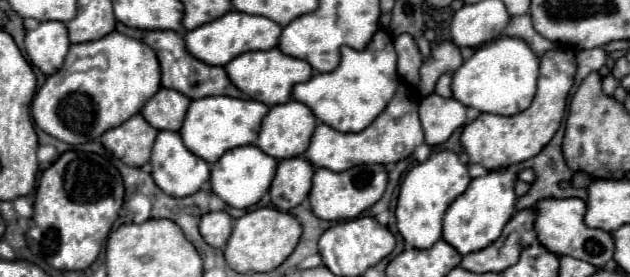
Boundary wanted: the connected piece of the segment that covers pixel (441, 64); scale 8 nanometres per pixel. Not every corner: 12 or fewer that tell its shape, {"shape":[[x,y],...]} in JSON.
{"shape":[[451,41],[437,45],[421,65],[419,93],[433,93],[445,71],[463,63]]}

